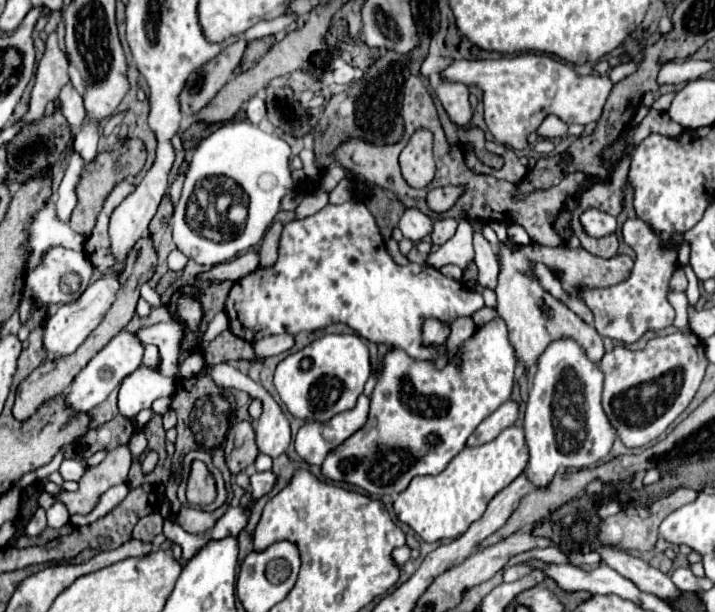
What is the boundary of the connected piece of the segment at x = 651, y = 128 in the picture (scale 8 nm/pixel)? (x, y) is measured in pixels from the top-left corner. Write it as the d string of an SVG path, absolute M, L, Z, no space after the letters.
M650 109L650 113L644 117L644 121L634 129L632 149L636 149L638 143L644 141L652 133L658 133L658 135L664 135L664 137L676 137L676 135L682 135L682 131L684 131L684 127L674 123L666 111Z

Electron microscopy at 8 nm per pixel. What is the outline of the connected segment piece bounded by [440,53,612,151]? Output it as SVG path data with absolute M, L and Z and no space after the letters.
M536 53L502 57L496 61L454 61L440 73L440 77L480 87L487 128L498 143L508 145L514 151L528 147L528 135L540 127L546 115L556 115L568 125L596 121L612 89L606 75L580 75L574 67Z

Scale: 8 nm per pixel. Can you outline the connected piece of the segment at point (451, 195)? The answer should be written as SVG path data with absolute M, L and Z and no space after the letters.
M438 187L428 193L428 207L436 213L448 211L456 199L464 193L464 187Z

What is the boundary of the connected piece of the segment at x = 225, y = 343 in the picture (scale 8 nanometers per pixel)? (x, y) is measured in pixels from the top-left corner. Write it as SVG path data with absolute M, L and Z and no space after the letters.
M230 331L220 333L206 349L206 359L210 365L222 363L222 361L230 361L230 359L254 359L250 343L232 335Z

